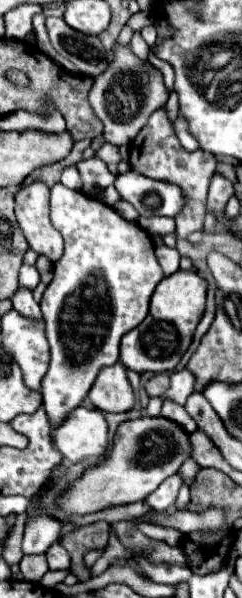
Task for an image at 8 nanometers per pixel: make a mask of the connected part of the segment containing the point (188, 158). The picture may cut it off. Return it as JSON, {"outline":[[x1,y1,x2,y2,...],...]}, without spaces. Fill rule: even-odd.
{"outline":[[161,108,157,112,153,112,153,116,149,118,149,124,137,134,137,138,129,144,129,162,131,168,155,178,155,180,167,180,173,184,179,184,185,194,189,196,189,204,175,216,177,222,177,230,175,234,179,238,187,238,191,232,201,230,203,228,203,218,205,218,205,196,207,196,207,186,211,180,211,174,215,172,217,166,217,158,205,150,195,150,195,152,187,152,173,128,173,122,167,116,167,110]]}

